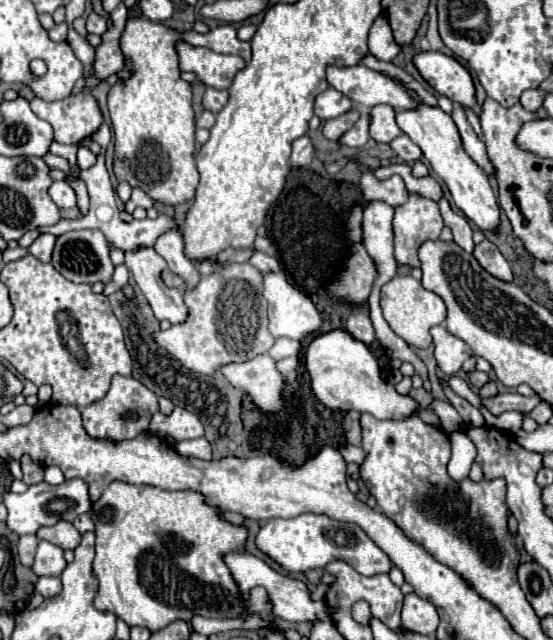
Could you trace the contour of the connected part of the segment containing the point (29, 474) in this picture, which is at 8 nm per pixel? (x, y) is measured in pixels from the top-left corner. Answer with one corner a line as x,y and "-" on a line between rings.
27,454
21,456
19,462
21,462
21,470
23,470
23,480
27,484
35,484
35,482
43,480
43,468
39,464
35,464
31,458
27,458

